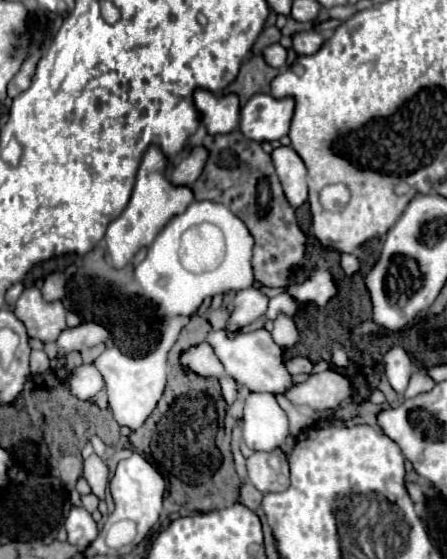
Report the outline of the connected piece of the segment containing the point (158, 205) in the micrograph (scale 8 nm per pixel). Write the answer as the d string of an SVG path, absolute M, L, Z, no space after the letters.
M150 145L142 157L136 185L126 209L108 225L106 229L106 249L110 261L116 269L122 269L130 263L130 259L142 249L148 247L154 237L164 229L164 225L178 213L182 213L194 201L194 193L186 185L174 185L168 179L168 157L156 145Z

